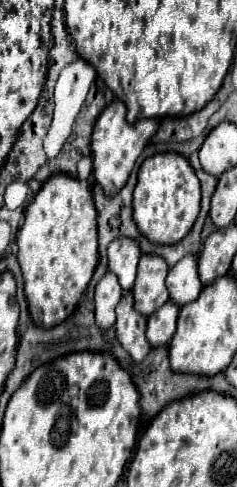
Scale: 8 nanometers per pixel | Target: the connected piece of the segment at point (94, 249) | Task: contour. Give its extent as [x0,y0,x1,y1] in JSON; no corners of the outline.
[16,173,98,329]

